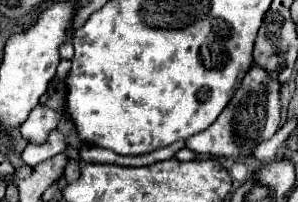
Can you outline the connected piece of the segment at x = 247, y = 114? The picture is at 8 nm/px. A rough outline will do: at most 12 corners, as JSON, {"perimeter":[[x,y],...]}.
{"perimeter":[[252,65],[186,147],[240,157],[280,125],[280,83]]}

